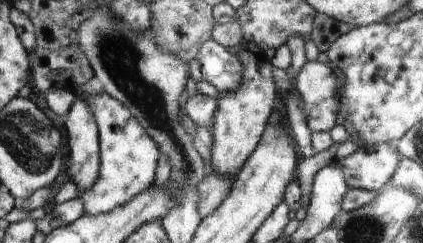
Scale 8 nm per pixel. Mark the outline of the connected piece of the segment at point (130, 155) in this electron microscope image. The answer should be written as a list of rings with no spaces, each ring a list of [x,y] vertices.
[[[105,90],[95,95],[80,96],[91,105],[99,127],[100,167],[95,186],[86,192],[79,191],[79,197],[83,200],[87,214],[104,214],[123,206],[155,183],[161,158],[160,148],[129,108]]]

